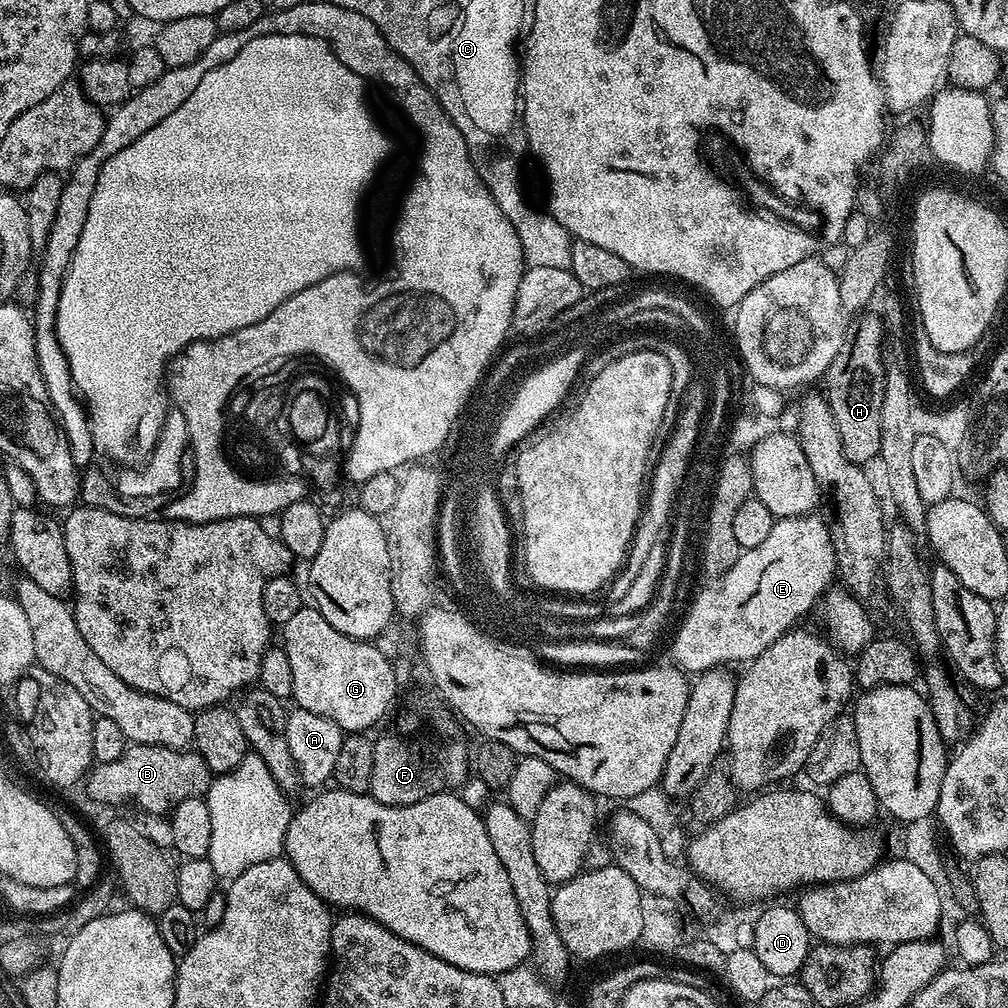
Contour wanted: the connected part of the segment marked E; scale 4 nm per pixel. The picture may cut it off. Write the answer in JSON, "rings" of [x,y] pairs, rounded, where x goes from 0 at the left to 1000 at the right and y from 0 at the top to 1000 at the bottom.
{"rings":[[[811,512],[771,515],[754,541],[737,545],[732,558],[712,577],[691,589],[667,635],[670,662],[693,669],[725,660],[725,655],[744,657],[776,629],[785,627],[809,599],[811,602],[814,598],[830,566],[825,530],[820,519]]]}

